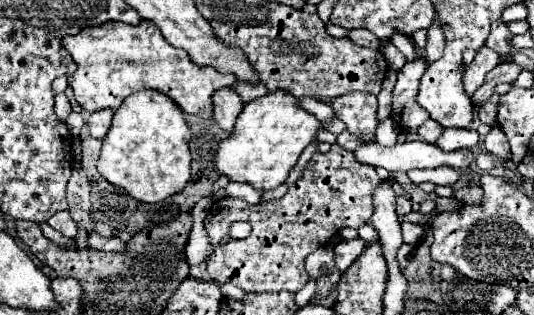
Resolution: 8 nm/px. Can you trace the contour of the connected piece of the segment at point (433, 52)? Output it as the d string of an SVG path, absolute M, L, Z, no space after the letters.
M435 18L435 24L427 30L427 46L425 46L425 58L429 62L435 62L445 48L445 38L443 38L443 30Z

